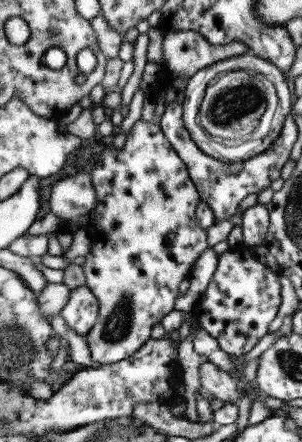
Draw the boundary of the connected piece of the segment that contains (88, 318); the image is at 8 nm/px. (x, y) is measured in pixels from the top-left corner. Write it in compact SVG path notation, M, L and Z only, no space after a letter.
M88 286L77 287L61 314L73 331L86 336L98 322L100 303Z

